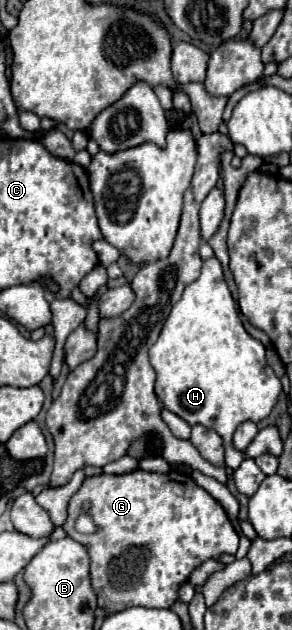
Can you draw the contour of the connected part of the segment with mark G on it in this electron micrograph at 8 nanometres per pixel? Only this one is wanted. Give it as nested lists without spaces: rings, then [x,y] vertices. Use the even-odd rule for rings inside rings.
[[[136,470],[122,476],[102,474],[86,478],[82,488],[70,500],[68,520],[64,524],[64,530],[90,554],[92,586],[98,594],[98,606],[104,608],[108,614],[132,606],[170,608],[178,600],[180,586],[188,580],[188,576],[196,566],[200,566],[204,560],[218,558],[220,554],[236,554],[238,550],[238,532],[228,520],[224,508],[206,490],[202,490],[190,476],[184,476],[180,472],[150,474],[144,470]],[[84,500],[92,504],[90,516],[100,526],[98,534],[80,534],[74,528],[74,522],[78,518]]]

